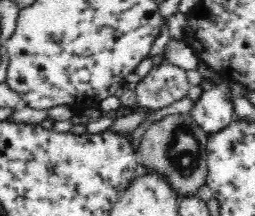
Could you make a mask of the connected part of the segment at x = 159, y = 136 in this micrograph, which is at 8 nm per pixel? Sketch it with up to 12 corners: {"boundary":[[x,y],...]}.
{"boundary":[[167,115],[141,137],[141,161],[180,198],[206,185],[209,134]]}

